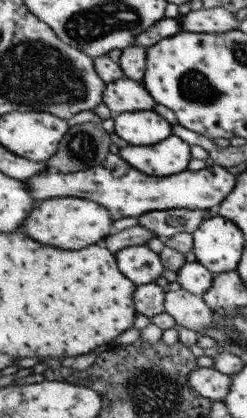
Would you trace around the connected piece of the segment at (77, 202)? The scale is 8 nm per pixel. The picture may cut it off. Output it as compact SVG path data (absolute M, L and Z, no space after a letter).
M56 197L38 202L17 232L28 234L44 245L78 250L93 244L103 244L112 232L113 221L109 210L96 201L78 197Z

